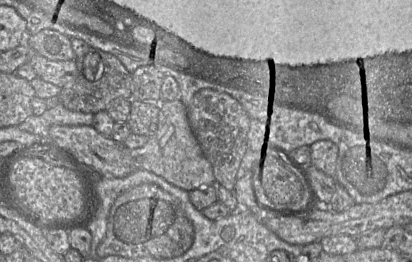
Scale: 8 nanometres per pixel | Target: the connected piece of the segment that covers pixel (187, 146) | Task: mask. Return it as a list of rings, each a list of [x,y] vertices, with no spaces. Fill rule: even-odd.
[[[179,100],[157,103],[157,130],[148,137],[140,148],[123,147],[123,157],[132,166],[132,170],[152,172],[170,184],[186,191],[192,191],[214,185],[214,175],[211,165],[191,130],[186,107]]]

